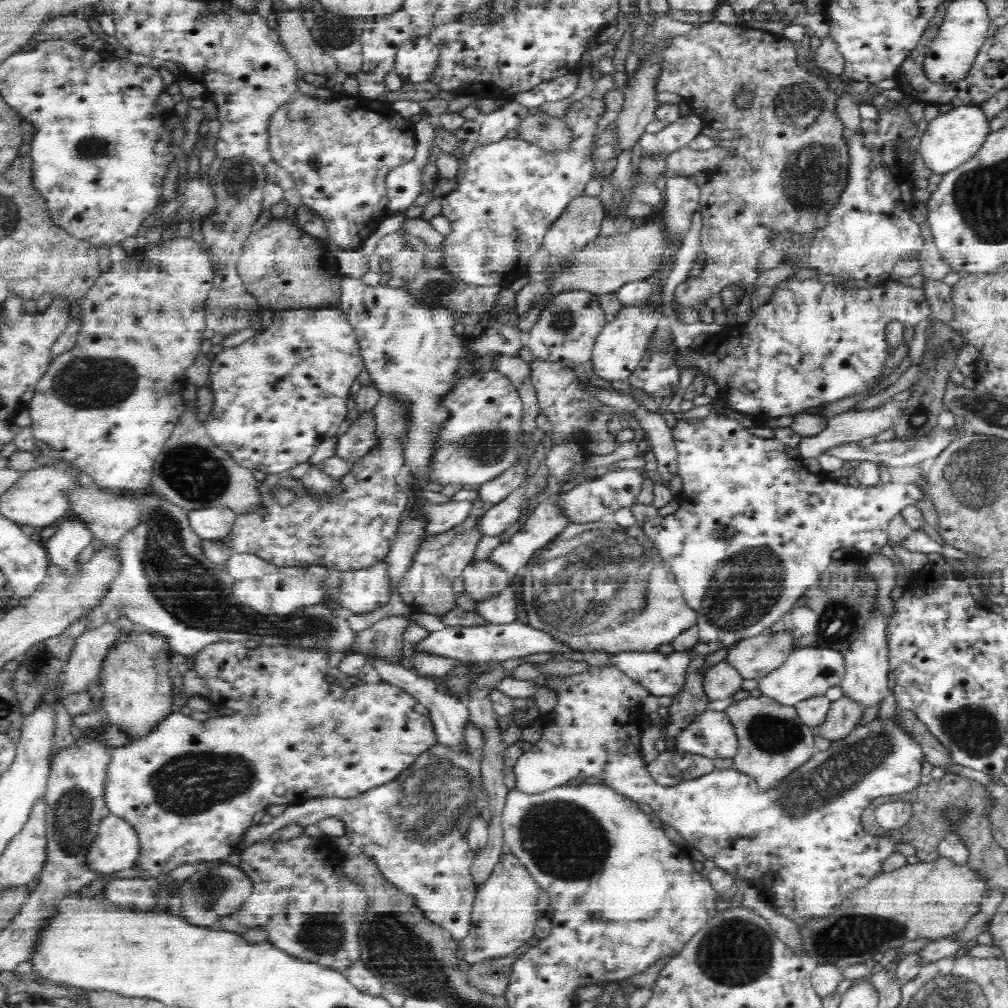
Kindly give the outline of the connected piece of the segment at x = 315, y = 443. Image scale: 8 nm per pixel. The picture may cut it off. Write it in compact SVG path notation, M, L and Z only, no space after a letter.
M338 305L276 312L272 324L268 328L256 333L242 344L238 344L238 346L223 347L220 352L210 355L210 370L208 370L210 385L208 388L213 396L213 407L210 414L202 416L203 424L206 425L208 436L212 438L213 444L220 446L221 449L228 450L236 458L236 462L240 462L242 466L252 469L261 478L278 477L278 474L282 474L286 470L296 468L300 464L306 464L316 448L324 442L324 439L337 434L338 426L341 425L348 413L346 400L350 396L350 387L364 366L360 345L354 334L354 327L348 320L348 315Z

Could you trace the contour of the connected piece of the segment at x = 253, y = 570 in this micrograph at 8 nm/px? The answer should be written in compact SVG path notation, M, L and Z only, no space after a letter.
M230 551L224 558L223 564L227 571L238 582L248 578L257 577L261 574L272 574L278 570L278 566L258 558L256 554L250 554L246 551Z

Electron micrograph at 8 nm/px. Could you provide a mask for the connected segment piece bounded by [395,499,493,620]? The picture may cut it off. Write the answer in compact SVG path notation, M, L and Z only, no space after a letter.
M476 500L470 505L469 513L463 521L457 522L450 530L436 536L428 536L418 544L411 554L409 565L403 570L401 577L396 580L395 591L398 598L411 609L412 612L432 614L444 619L456 609L458 594L452 586L474 558L476 546L484 538L484 531L480 527L480 520L486 516L493 505L485 500Z

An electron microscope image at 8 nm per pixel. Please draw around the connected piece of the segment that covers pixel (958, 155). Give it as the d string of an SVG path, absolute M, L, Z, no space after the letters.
M966 105L953 108L927 122L926 130L920 138L920 158L924 160L928 169L943 175L970 160L980 150L989 133L988 120L980 107Z

